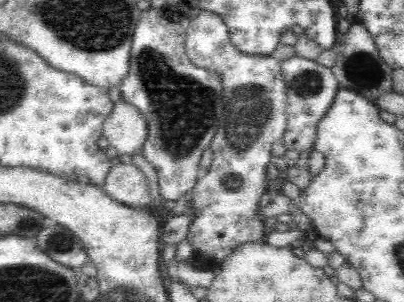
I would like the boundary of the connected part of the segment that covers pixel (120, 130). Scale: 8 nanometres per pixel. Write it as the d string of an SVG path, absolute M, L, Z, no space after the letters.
M122 100L113 105L103 124L103 137L119 156L143 154L148 136L147 122L140 111Z

